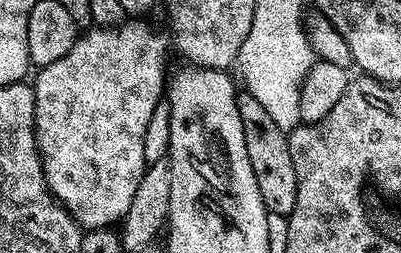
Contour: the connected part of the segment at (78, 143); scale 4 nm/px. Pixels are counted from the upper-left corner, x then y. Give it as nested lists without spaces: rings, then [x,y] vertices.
[[[126,21],[120,25],[107,27],[94,26],[92,29],[78,34],[75,45],[71,45],[67,57],[59,57],[59,61],[53,61],[51,65],[40,68],[36,74],[37,80],[32,80],[31,83],[35,93],[33,128],[37,138],[37,148],[41,154],[41,168],[45,174],[45,183],[49,186],[50,193],[61,206],[69,211],[69,216],[83,229],[94,231],[100,227],[113,227],[120,224],[127,209],[131,209],[131,200],[135,197],[135,189],[139,189],[139,181],[143,181],[143,173],[147,166],[143,157],[143,137],[147,137],[147,124],[151,121],[151,113],[163,102],[163,96],[167,91],[164,37],[156,35],[145,24],[145,21]]]

